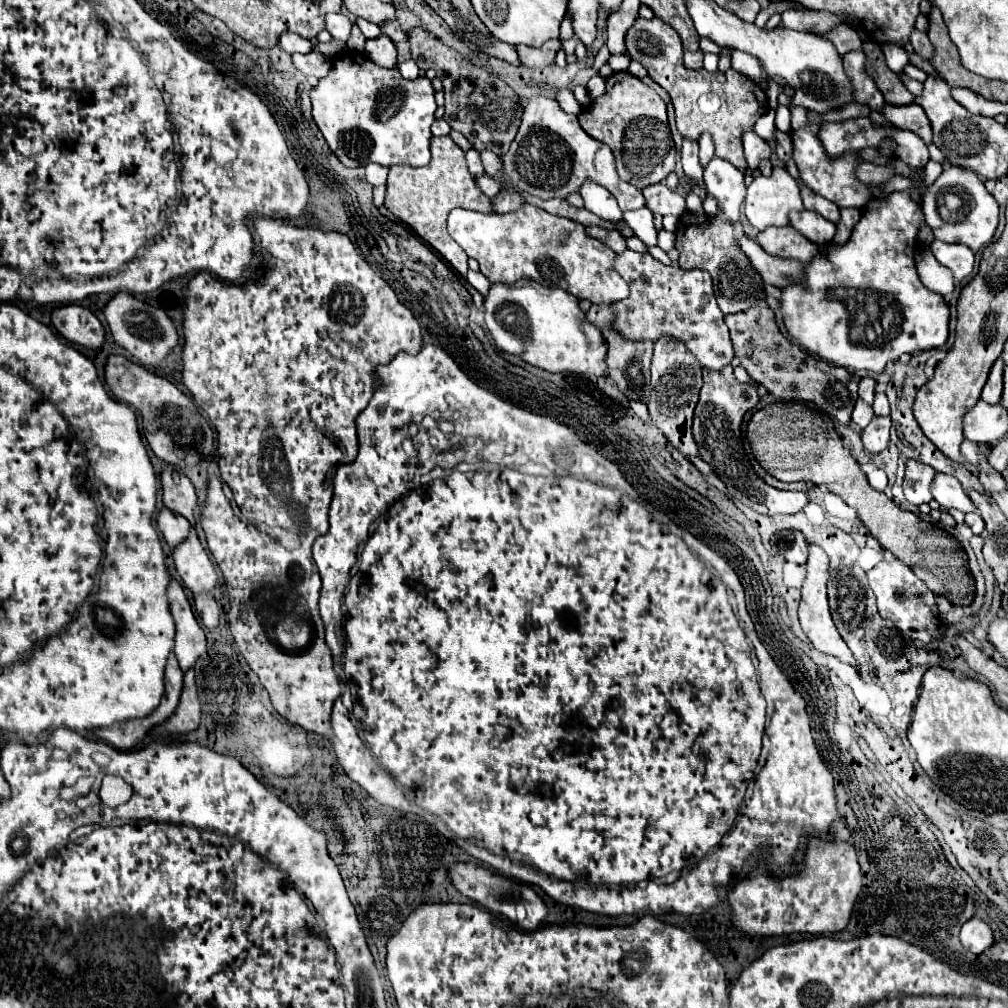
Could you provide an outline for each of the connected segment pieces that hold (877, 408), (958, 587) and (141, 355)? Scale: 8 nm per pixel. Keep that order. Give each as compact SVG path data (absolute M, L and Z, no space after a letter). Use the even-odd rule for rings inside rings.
M876 393L876 399L872 403L874 413L876 415L890 415L890 405L888 405L888 397L884 393Z
M772 403L754 413L746 435L754 457L776 479L786 483L812 481L814 485L840 495L858 511L860 521L878 543L910 565L934 595L946 597L952 605L970 605L974 601L974 577L968 569L968 555L962 549L962 543L944 529L922 521L912 511L900 509L884 493L872 489L828 415L820 411L814 413L810 407L804 407L804 403Z
M124 291L116 293L104 307L104 315L114 341L120 347L124 347L136 363L144 367L150 367L150 369L158 367L168 355L168 351L172 351L178 345L178 333L174 323L168 319L168 315L160 307L152 307L130 293L124 293Z

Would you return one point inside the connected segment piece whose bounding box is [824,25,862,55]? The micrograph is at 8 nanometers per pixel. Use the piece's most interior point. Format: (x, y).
(844, 37)

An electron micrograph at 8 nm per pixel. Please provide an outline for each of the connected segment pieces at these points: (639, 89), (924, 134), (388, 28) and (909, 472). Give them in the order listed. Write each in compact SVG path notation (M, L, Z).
M628 71L612 73L606 79L606 93L594 99L592 105L582 111L580 125L590 137L612 149L620 179L638 189L660 183L674 171L676 147L668 127L666 103L654 89L650 89L638 77L632 77Z
M884 103L882 115L900 129L908 129L914 131L916 135L920 135L926 143L932 143L932 127L928 125L928 117L926 113L920 109L920 105L912 103L912 105L888 105Z
M396 19L386 21L386 25L380 25L380 29L382 29L382 33L384 33L384 35L388 35L394 43L398 43L398 41L404 41L404 39L406 39L406 33L402 31L402 27L400 27L400 23L398 23Z
M908 459L906 461L906 473L904 473L904 495L910 503L914 505L922 505L928 503L932 499L930 493L930 483L934 477L934 469L928 465L922 465L918 461Z

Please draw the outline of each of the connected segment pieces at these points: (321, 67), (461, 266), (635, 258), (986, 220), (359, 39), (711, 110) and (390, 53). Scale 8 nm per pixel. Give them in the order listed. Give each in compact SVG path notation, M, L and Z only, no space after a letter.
M314 49L312 53L306 53L306 55L294 53L292 59L294 59L294 65L296 65L304 75L308 75L308 77L318 77L318 79L322 79L322 77L328 75L328 69L332 69L332 59L328 59L326 55L322 55L322 53L316 51L316 49Z
M432 137L430 151L432 151L432 159L426 167L406 167L406 165L390 167L384 207L390 213L394 213L402 223L410 225L418 237L422 237L464 277L468 273L468 263L466 263L468 255L448 235L446 217L456 207L472 209L480 213L496 213L496 211L492 209L490 197L486 197L480 191L476 179L470 175L464 151L450 137Z
M630 249L616 257L614 269L624 277L624 281L630 283L630 297L612 305L592 305L586 315L594 325L600 329L614 327L624 337L636 341L658 341L664 333L668 333L686 343L706 369L718 371L732 361L732 341L724 323L724 315L716 303L708 271L666 267L650 253L642 255Z
M950 165L940 173L940 177L930 185L930 189L924 191L920 207L936 239L946 243L962 243L974 253L986 247L988 241L992 241L998 227L996 199L986 191L984 181L976 173L972 173L970 169L958 169L958 165Z
M354 25L352 27L352 35L350 35L350 39L348 39L348 49L352 49L352 51L358 51L358 53L362 53L364 51L364 41L366 41L366 37L362 35L362 31Z
M638 17L636 23L634 23L634 25L628 29L628 33L626 33L626 49L628 49L628 57L640 61L640 63L648 69L648 75L650 75L662 89L666 89L666 93L670 95L672 105L674 105L674 111L676 111L676 127L678 127L680 135L682 135L684 139L698 141L702 133L710 133L714 145L716 145L716 157L730 161L736 169L740 169L742 173L746 173L746 171L748 171L748 163L744 161L740 137L742 137L742 133L752 131L756 119L758 119L762 113L768 111L766 93L764 93L754 81L750 81L748 77L744 79L744 75L738 73L738 71L734 71L734 69L728 69L726 73L722 73L722 71L708 73L706 69L688 71L688 69L682 65L682 41L680 41L680 35L678 35L668 23L664 23L664 21L660 21L660 19L650 19L650 21L646 21L646 19Z
M380 35L376 39L368 39L364 53L368 55L368 59L372 59L380 67L396 65L396 45L384 35Z

